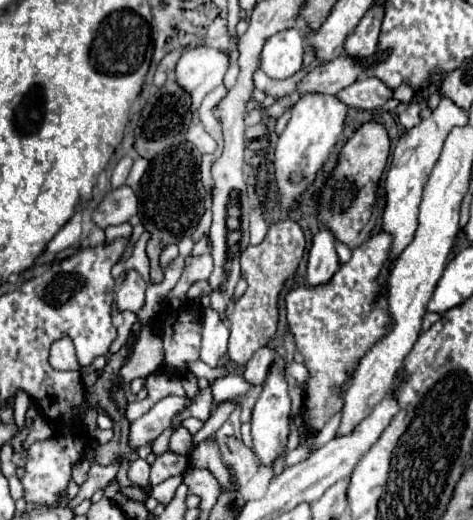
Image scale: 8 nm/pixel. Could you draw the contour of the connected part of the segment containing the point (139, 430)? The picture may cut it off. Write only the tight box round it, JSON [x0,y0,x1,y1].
[129,397,183,449]

